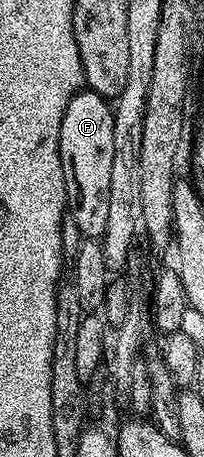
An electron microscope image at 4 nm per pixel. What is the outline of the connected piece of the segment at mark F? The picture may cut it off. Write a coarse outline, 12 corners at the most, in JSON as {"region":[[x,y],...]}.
{"region":[[70,97],[59,126],[67,216],[107,227],[115,151],[106,97]]}

